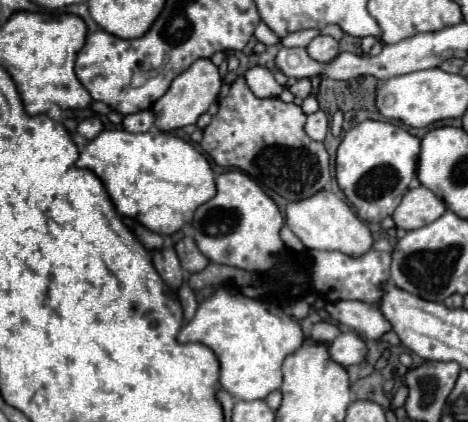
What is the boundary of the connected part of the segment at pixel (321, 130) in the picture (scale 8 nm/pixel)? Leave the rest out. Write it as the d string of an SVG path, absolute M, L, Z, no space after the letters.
M322 110L310 114L308 120L306 120L304 130L306 130L306 134L308 134L312 140L322 142L322 140L326 138L326 132L328 132L328 118L326 118L326 114L324 114Z

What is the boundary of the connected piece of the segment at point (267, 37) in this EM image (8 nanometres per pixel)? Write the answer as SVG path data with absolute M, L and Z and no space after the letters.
M260 22L260 24L256 26L254 36L256 36L262 44L266 44L266 46L272 46L272 44L278 44L278 42L280 42L280 38L278 38L278 36L276 36L264 22Z

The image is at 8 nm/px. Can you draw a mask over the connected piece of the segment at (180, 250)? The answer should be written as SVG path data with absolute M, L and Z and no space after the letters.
M184 236L174 244L174 250L180 258L180 264L188 272L200 272L208 266L208 258L196 248L196 242L190 236Z

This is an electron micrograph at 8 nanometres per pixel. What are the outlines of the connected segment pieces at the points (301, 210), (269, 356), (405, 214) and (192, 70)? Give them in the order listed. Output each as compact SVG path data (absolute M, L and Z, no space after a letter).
M326 188L310 198L288 202L284 218L286 226L300 238L300 242L314 250L338 250L348 252L348 256L360 256L360 252L368 252L374 240L368 226L352 212L352 208Z
M218 288L198 306L196 316L182 326L176 340L200 342L208 346L220 362L218 382L222 388L234 398L250 402L264 400L270 392L280 388L280 366L286 356L294 354L302 346L304 334L300 324L280 308L272 308L244 294L232 294L226 288Z
M418 186L414 190L408 190L392 214L398 228L404 230L416 230L422 228L436 218L440 218L446 212L446 204L428 188Z
M196 60L186 72L176 76L176 80L172 80L168 92L152 106L152 112L156 116L154 126L160 132L172 132L172 130L184 128L188 124L196 124L196 120L216 100L216 96L220 92L220 86L222 86L222 80L220 80L218 68L210 60Z

